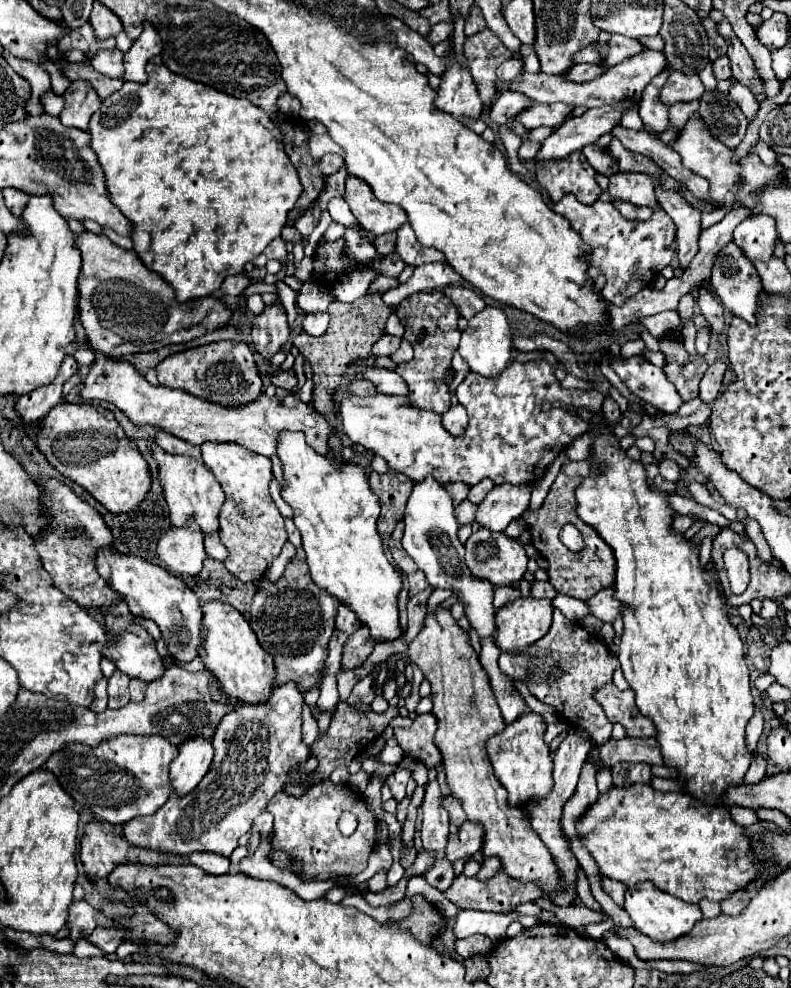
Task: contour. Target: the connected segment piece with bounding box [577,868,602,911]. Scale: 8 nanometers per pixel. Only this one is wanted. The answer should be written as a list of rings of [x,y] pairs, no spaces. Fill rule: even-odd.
[[[579,868],[578,870],[578,880],[577,880],[577,894],[581,902],[589,909],[593,911],[601,911],[602,908],[600,904],[592,896],[588,879],[584,874],[583,870]]]

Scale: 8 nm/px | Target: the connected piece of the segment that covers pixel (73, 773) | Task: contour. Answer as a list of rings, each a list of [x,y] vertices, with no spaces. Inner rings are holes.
[[[122,734],[102,740],[98,746],[68,744],[50,756],[42,770],[56,776],[66,794],[76,800],[74,806],[78,810],[88,808],[104,822],[126,824],[136,816],[150,816],[166,804],[172,794],[168,766],[176,754],[178,746],[162,736]]]

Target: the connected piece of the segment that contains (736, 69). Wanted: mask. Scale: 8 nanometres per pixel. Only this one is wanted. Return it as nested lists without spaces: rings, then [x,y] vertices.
[[[724,18],[718,22],[718,34],[724,36],[726,44],[728,44],[728,58],[730,58],[730,68],[732,68],[732,76],[748,86],[756,96],[758,94],[764,94],[764,88],[762,88],[762,80],[758,76],[758,70],[754,68],[754,60],[752,56],[746,52],[746,48],[742,46],[742,42],[734,36],[732,28],[730,28],[730,22]]]

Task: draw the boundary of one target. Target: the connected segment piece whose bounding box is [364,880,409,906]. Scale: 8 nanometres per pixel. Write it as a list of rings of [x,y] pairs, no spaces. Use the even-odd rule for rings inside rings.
[[[400,880],[395,886],[387,887],[378,894],[368,892],[364,898],[370,906],[386,906],[386,904],[393,904],[405,897],[405,891],[409,880]]]

